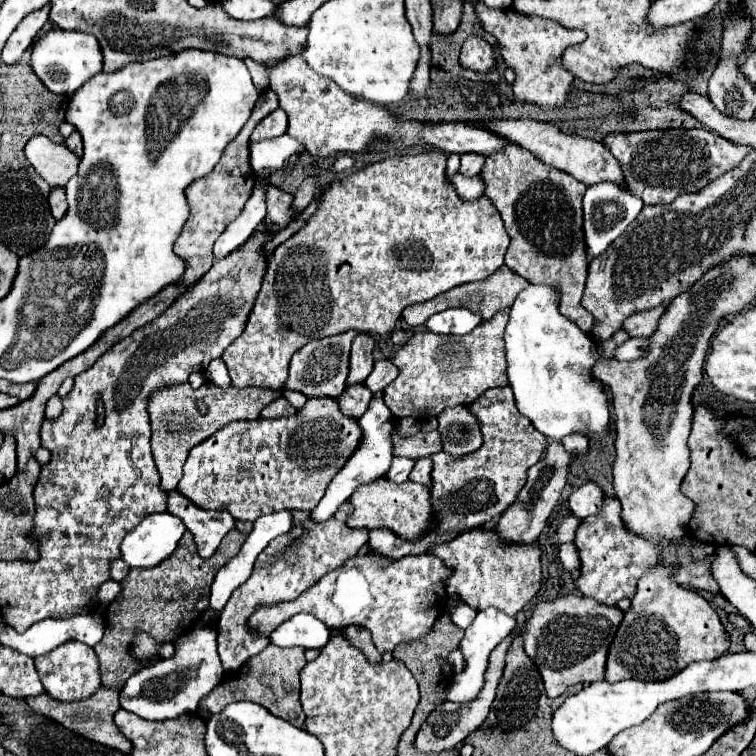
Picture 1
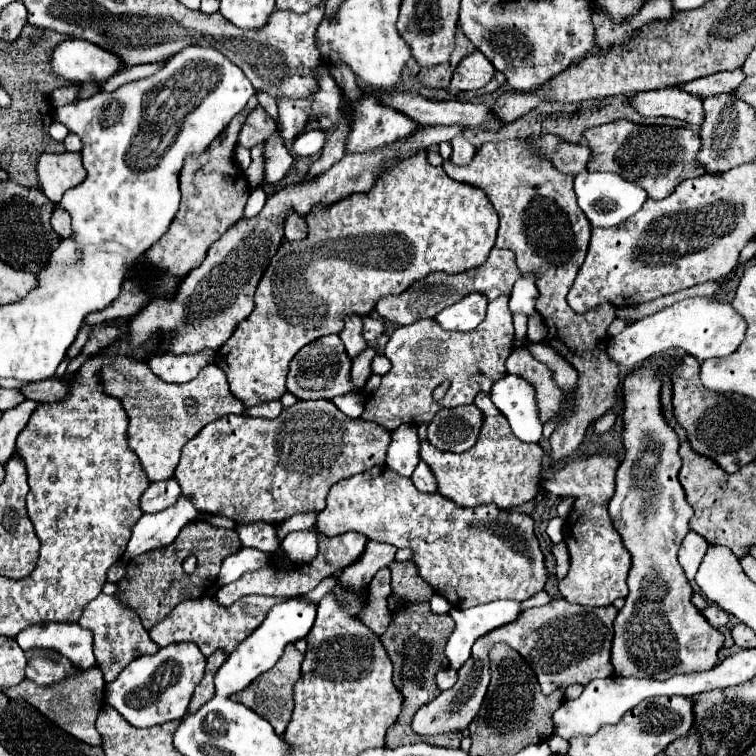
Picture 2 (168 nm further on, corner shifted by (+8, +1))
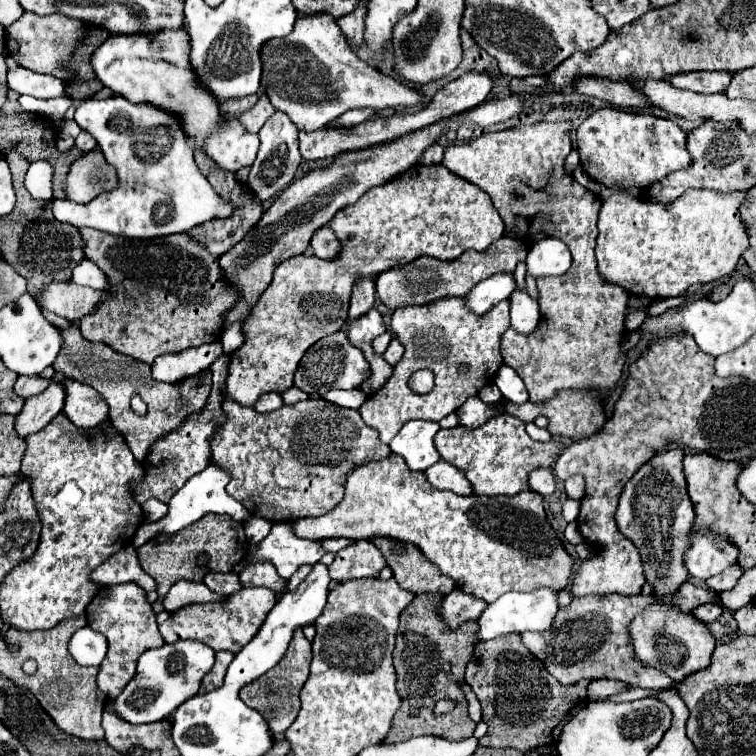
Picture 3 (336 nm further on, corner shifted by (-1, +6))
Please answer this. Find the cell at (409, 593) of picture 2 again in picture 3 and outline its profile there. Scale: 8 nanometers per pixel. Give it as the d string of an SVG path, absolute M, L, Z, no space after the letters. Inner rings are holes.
M376 537L374 543L386 557L388 565L394 571L394 579L400 583L402 589L412 591L414 595L420 593L440 593L446 595L454 591L454 581L446 575L438 573L438 567L422 555L422 551L410 543L392 541L386 537Z

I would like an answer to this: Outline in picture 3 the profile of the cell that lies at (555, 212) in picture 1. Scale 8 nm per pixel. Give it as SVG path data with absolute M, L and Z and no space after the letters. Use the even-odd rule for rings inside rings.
M536 123L536 125L518 125L498 133L484 133L470 143L452 143L444 151L442 165L454 171L458 177L478 185L492 197L496 211L502 215L506 225L506 235L512 235L518 241L532 239L542 233L544 237L556 237L572 253L572 267L566 275L541 277L536 280L540 291L540 323L530 335L520 335L514 329L508 329L506 337L502 337L502 359L504 365L512 367L530 393L530 401L536 405L550 401L564 389L574 391L590 391L596 397L606 401L618 381L622 377L622 369L626 363L626 353L622 351L624 341L624 311L628 307L630 295L616 285L606 285L598 277L596 271L596 221L602 207L598 195L582 187L570 173L566 173L566 157L572 151L570 143L570 123Z

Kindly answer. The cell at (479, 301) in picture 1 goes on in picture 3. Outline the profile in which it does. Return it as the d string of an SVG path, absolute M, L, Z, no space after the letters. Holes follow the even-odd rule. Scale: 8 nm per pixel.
M502 237L500 241L494 241L494 245L486 249L486 253L466 251L462 253L462 257L452 261L420 257L418 261L412 261L406 267L396 267L376 277L376 293L382 299L382 303L392 311L412 305L428 305L442 297L462 297L468 293L470 287L492 275L514 273L516 265L520 261L526 261L526 255L528 255L528 245L524 241Z

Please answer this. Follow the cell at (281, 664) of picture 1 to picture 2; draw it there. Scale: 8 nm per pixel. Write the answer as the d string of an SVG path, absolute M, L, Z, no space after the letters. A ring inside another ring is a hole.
M289 644L283 652L283 656L279 658L279 662L265 674L261 674L259 678L255 678L251 682L251 686L247 686L245 690L233 694L231 698L235 702L241 702L245 704L247 708L251 708L253 712L257 712L261 718L265 718L273 730L281 736L291 720L291 712L293 712L293 684L299 680L301 676L301 662L303 662L303 654L293 646Z

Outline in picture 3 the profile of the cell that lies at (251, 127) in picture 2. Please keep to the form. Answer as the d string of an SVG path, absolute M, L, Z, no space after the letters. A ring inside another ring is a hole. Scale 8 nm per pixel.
M262 93L260 99L258 99L258 103L240 117L240 123L246 127L246 131L258 133L258 131L262 129L262 125L274 115L274 111L276 111L276 109L272 107L270 99Z

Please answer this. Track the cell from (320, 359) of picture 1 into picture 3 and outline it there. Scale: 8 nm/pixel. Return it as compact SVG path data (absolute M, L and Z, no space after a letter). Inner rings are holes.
M346 331L332 333L320 341L316 341L302 357L298 371L294 375L294 385L308 395L324 395L332 389L358 389L370 377L370 363L366 361L364 353L356 349Z

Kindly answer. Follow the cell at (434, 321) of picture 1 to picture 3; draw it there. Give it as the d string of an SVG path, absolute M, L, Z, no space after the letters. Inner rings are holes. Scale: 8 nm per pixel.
M500 273L498 277L490 277L490 279L474 285L474 287L464 295L464 299L466 299L464 303L466 303L468 311L472 311L474 315L484 315L484 313L488 313L494 305L498 305L500 301L508 299L514 289L516 289L514 275Z

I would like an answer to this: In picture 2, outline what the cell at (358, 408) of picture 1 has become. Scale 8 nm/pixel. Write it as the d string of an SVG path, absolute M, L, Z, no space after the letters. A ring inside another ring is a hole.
M369 346L369 350L365 350L365 354L357 354L357 358L353 358L353 368L351 368L351 382L357 386L357 390L361 386L365 386L365 382L371 376L371 360L377 354L375 348Z

